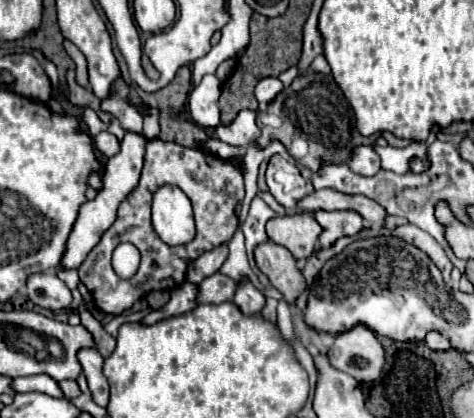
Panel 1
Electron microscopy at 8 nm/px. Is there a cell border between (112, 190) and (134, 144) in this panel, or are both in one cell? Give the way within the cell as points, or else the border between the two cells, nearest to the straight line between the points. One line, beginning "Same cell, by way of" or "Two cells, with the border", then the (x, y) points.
Same cell, by way of (122, 172)

